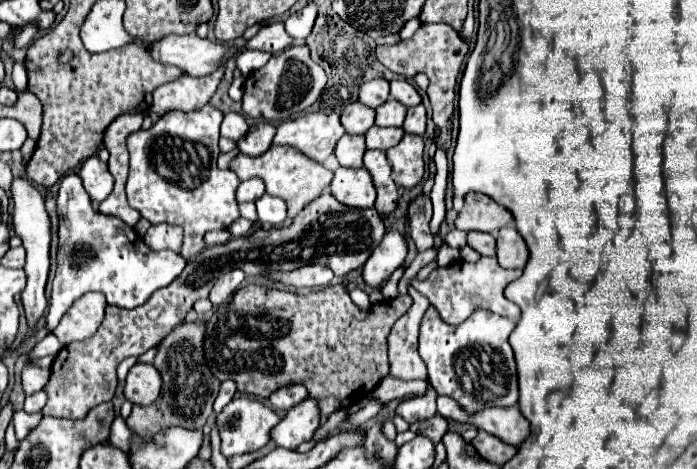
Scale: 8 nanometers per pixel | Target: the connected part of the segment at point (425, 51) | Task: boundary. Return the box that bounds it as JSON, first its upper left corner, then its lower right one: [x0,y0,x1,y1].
[374,22,468,150]

